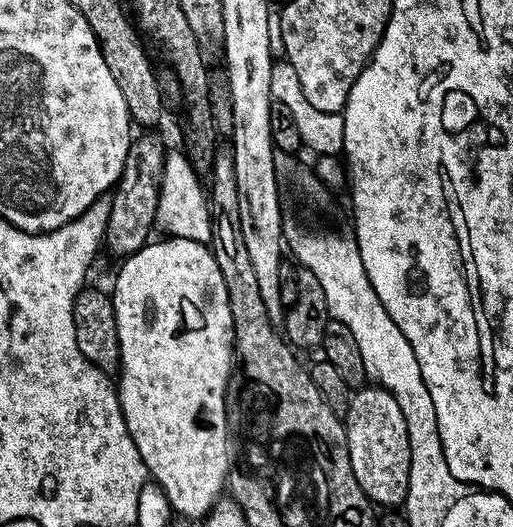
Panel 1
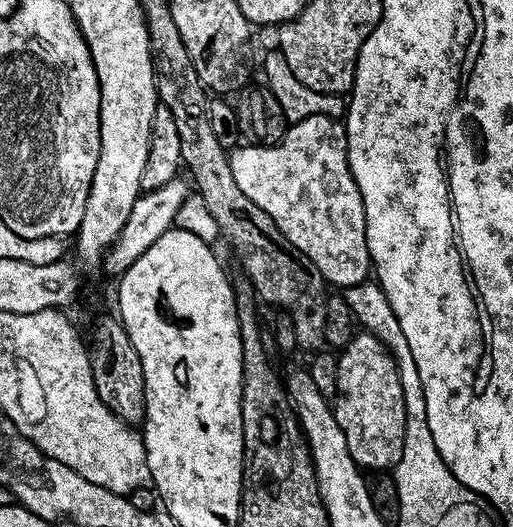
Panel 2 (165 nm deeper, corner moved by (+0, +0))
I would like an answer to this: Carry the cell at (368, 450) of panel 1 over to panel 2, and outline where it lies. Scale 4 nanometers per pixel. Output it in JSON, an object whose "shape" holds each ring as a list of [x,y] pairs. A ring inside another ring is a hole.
{"shape":[[[360,330],[339,353],[336,365],[338,386],[334,411],[338,426],[342,426],[342,434],[346,437],[350,458],[354,458],[361,470],[395,469],[402,458],[408,421],[396,357],[378,337],[367,330]]]}

